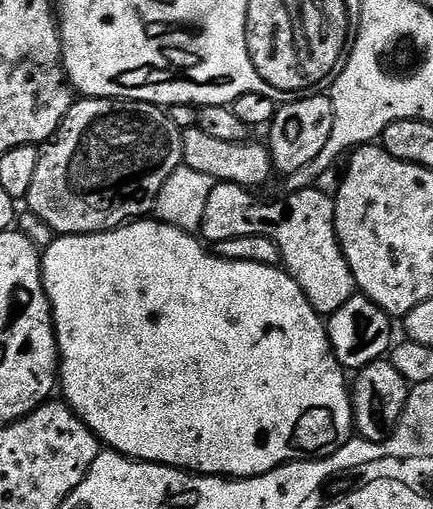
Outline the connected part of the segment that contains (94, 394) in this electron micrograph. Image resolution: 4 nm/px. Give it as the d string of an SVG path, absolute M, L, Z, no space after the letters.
M142 218L109 232L92 232L89 236L63 236L58 235L50 248L44 249L41 258L41 277L45 283L45 293L49 299L49 306L53 309L53 335L55 337L55 352L59 357L59 392L62 392L64 403L71 411L86 424L106 449L118 452L129 457L130 460L146 460L148 464L166 464L168 468L179 468L203 476L224 476L226 478L244 478L246 476L262 476L284 464L292 464L295 460L315 460L323 456L335 454L354 435L353 401L351 388L347 383L346 369L335 358L333 347L329 341L329 330L326 321L313 309L311 302L303 294L303 290L293 277L285 271L284 267L259 265L251 261L225 260L217 256L213 250L204 248L192 231L176 228L174 225L163 224L156 218Z

